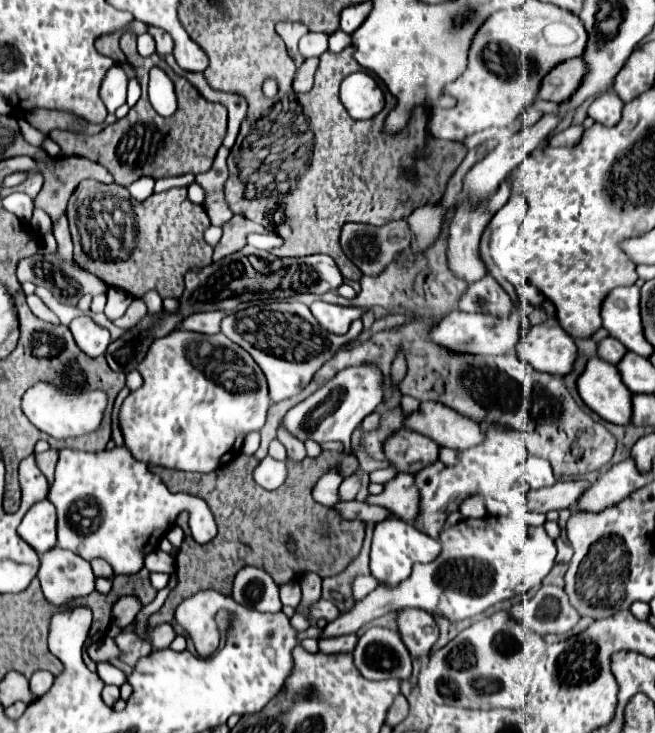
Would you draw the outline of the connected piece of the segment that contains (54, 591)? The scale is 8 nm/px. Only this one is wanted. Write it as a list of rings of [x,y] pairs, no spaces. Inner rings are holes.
[[[58,546],[42,554],[38,580],[44,598],[54,606],[66,606],[96,590],[96,576],[92,574],[90,562]]]

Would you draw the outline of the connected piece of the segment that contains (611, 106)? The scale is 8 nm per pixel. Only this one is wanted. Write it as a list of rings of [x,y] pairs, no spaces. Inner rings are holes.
[[[608,90],[592,102],[592,106],[588,108],[588,116],[604,126],[616,126],[616,122],[620,122],[622,118],[622,108],[624,102],[618,98],[618,94],[614,90]]]

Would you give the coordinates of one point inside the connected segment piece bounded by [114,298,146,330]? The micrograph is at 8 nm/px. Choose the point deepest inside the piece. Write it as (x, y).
(137, 309)

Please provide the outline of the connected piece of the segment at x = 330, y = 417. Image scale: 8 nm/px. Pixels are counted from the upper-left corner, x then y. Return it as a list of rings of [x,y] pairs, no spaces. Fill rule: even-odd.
[[[372,366],[346,368],[346,370],[338,372],[332,380],[328,380],[310,398],[306,398],[298,406],[294,406],[284,416],[282,426],[284,426],[286,432],[296,436],[300,442],[306,442],[308,438],[318,442],[318,444],[338,440],[344,446],[350,446],[352,432],[382,402],[382,384],[380,384],[380,380],[382,380],[382,376]]]

